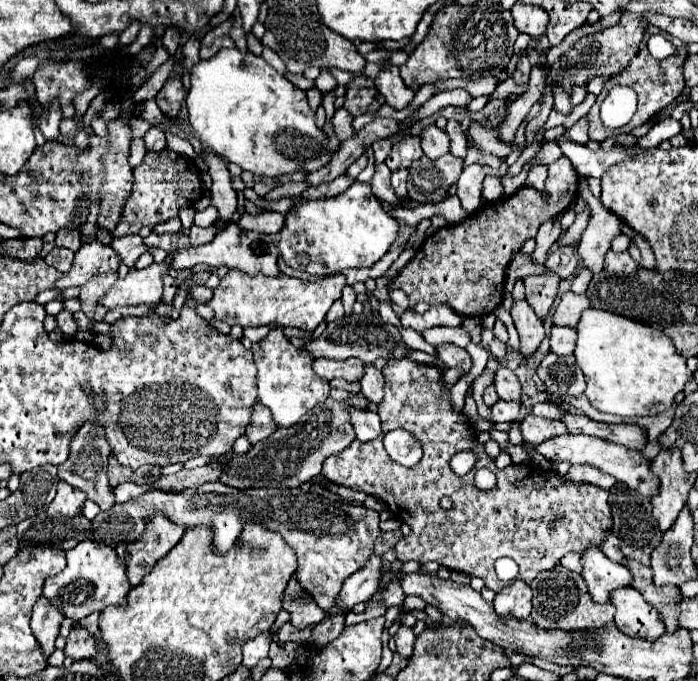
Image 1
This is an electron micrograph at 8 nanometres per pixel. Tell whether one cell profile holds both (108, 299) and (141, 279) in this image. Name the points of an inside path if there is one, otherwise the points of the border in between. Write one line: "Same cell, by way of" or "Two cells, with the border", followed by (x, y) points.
Same cell, by way of (124, 293)

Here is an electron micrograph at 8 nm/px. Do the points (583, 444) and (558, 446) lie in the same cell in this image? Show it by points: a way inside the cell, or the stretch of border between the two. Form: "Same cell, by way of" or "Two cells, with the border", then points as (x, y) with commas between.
Same cell, by way of (570, 444)

